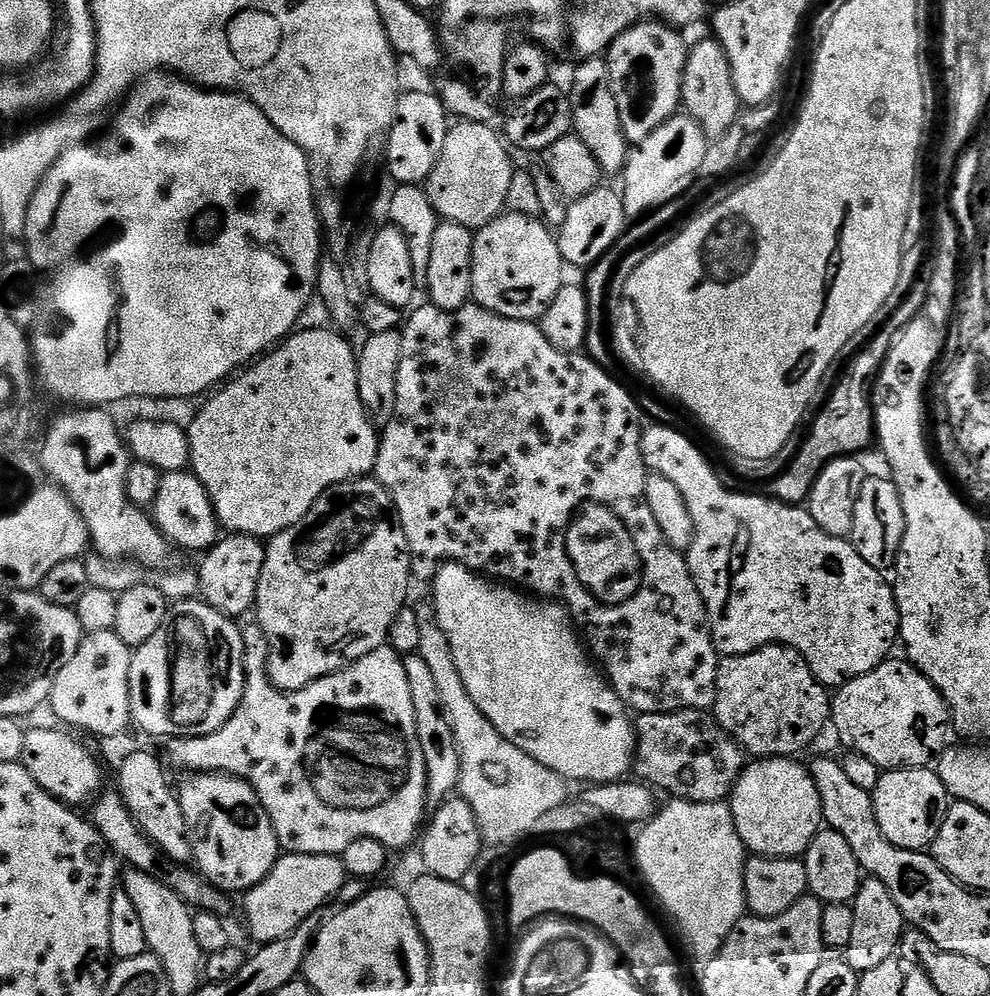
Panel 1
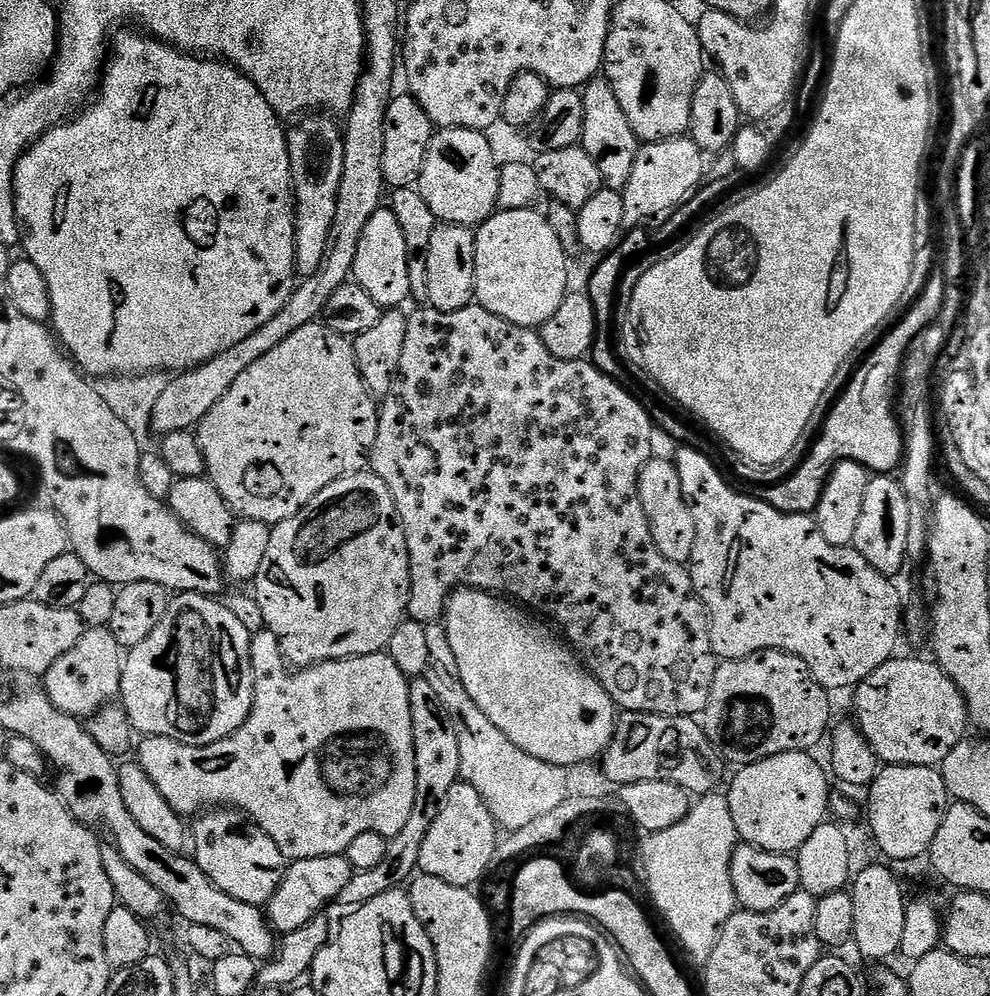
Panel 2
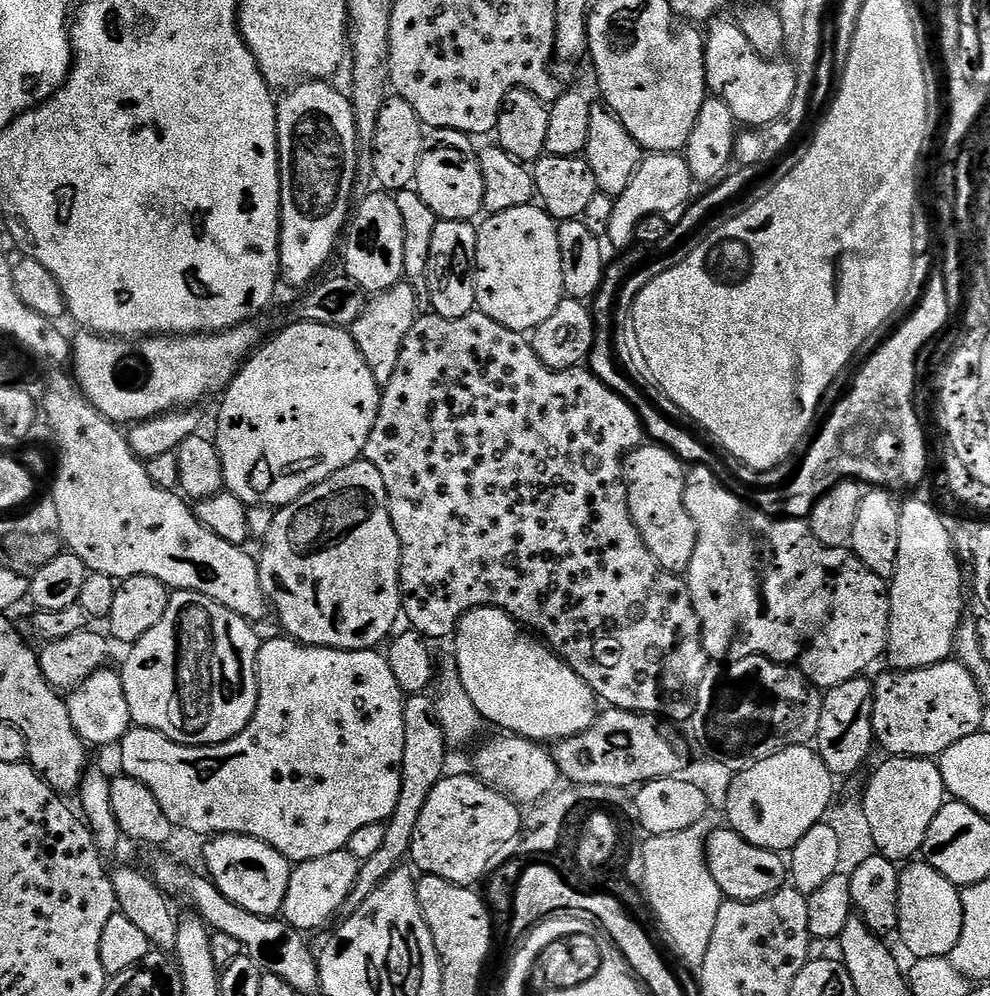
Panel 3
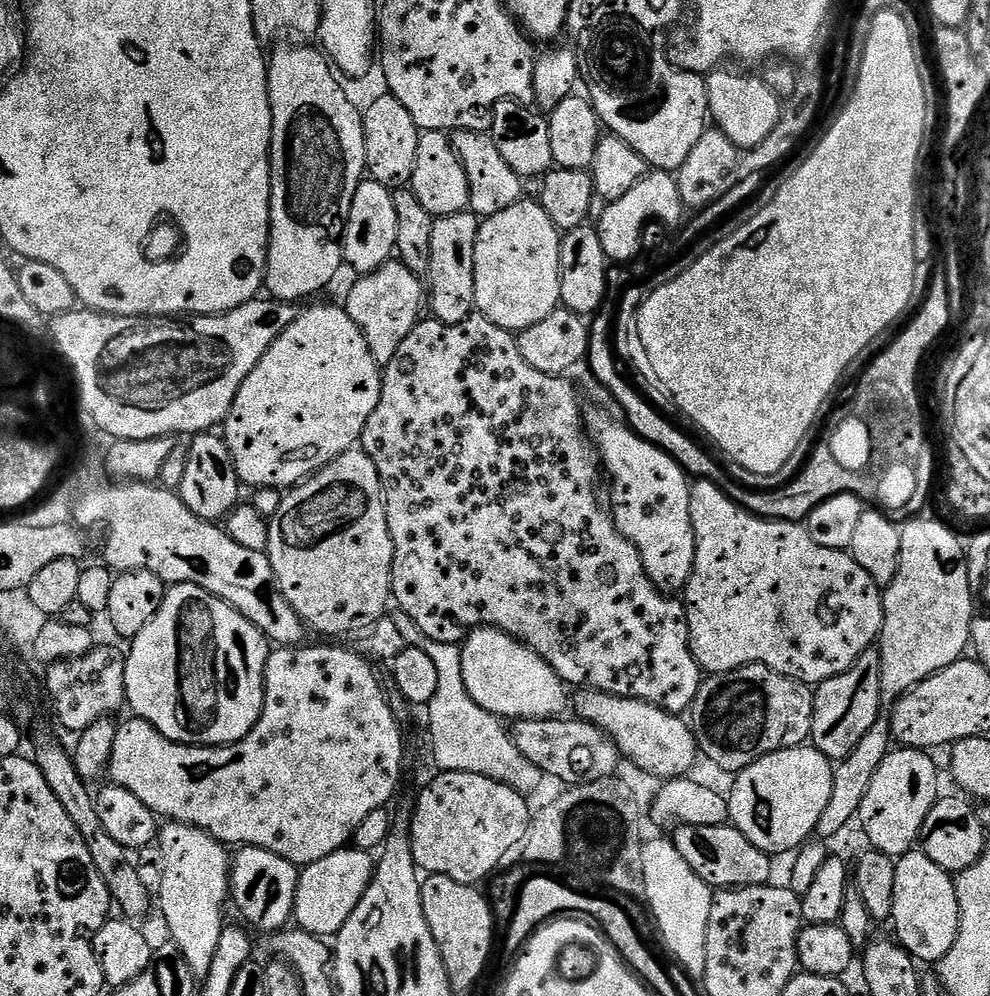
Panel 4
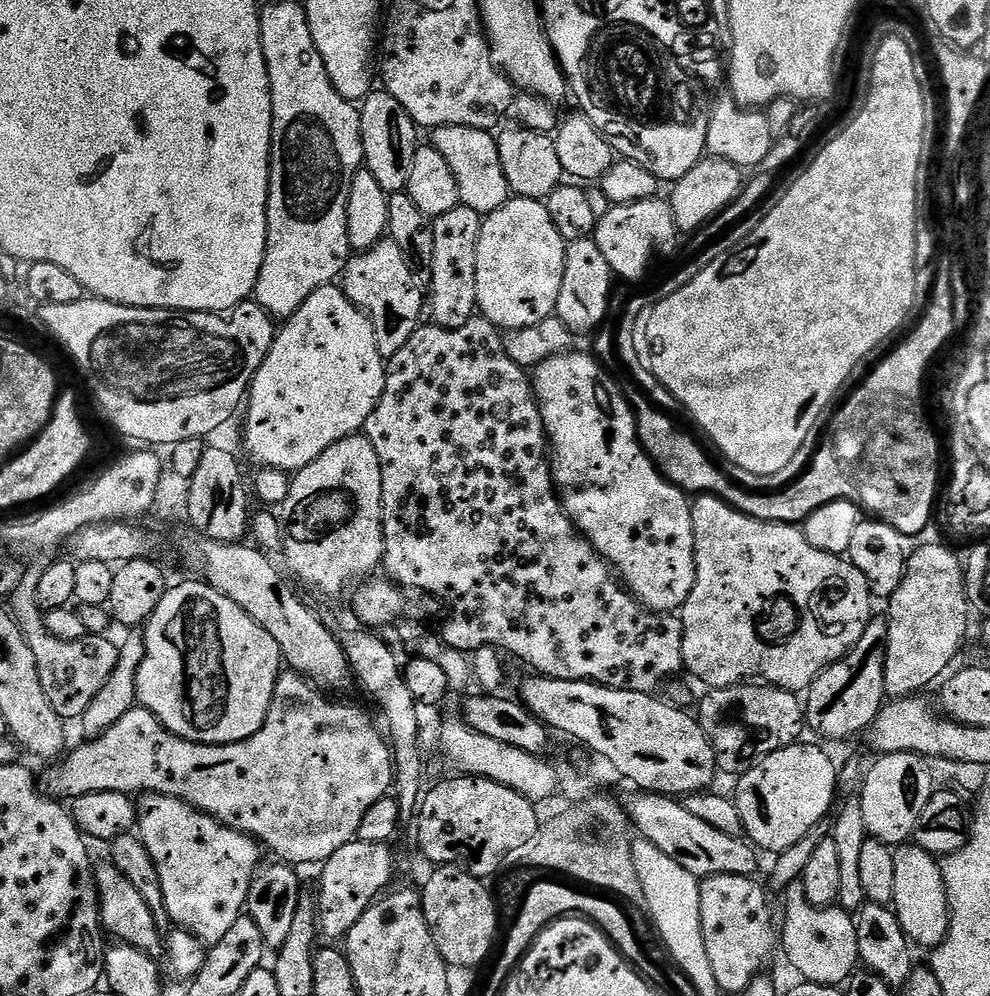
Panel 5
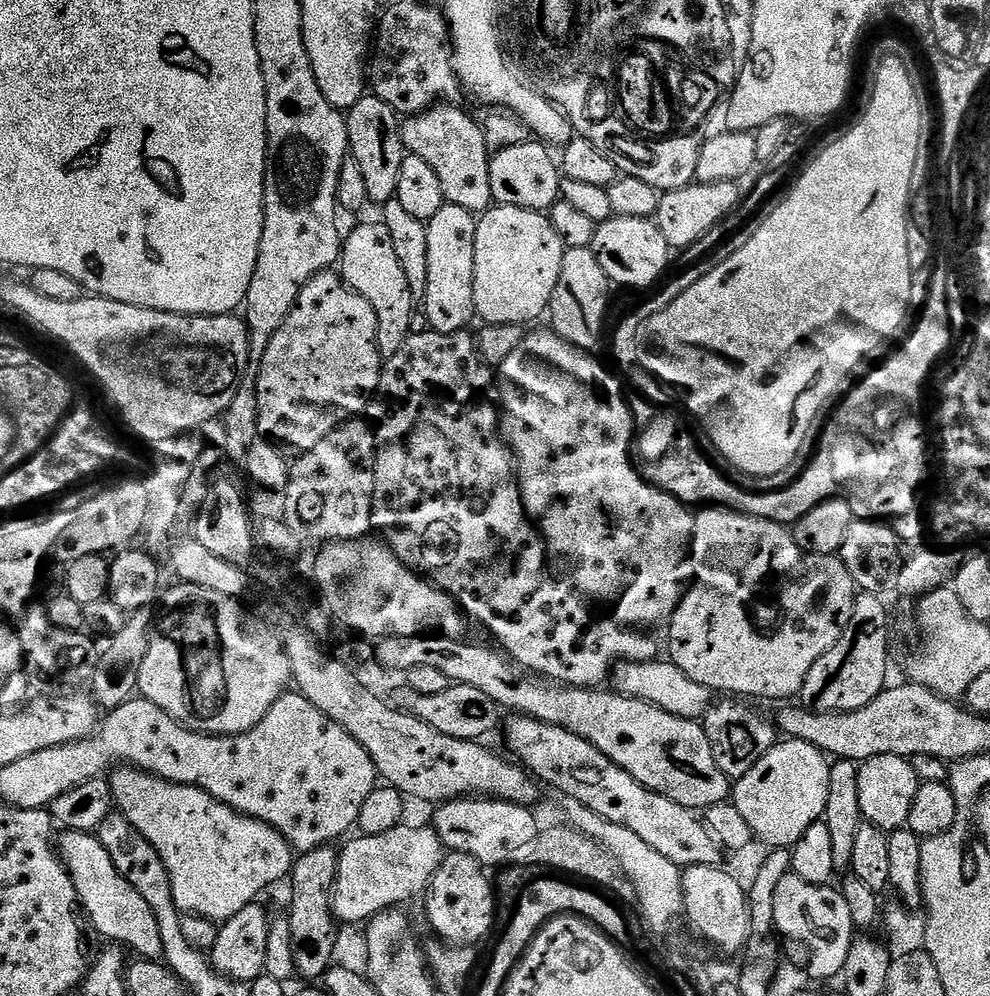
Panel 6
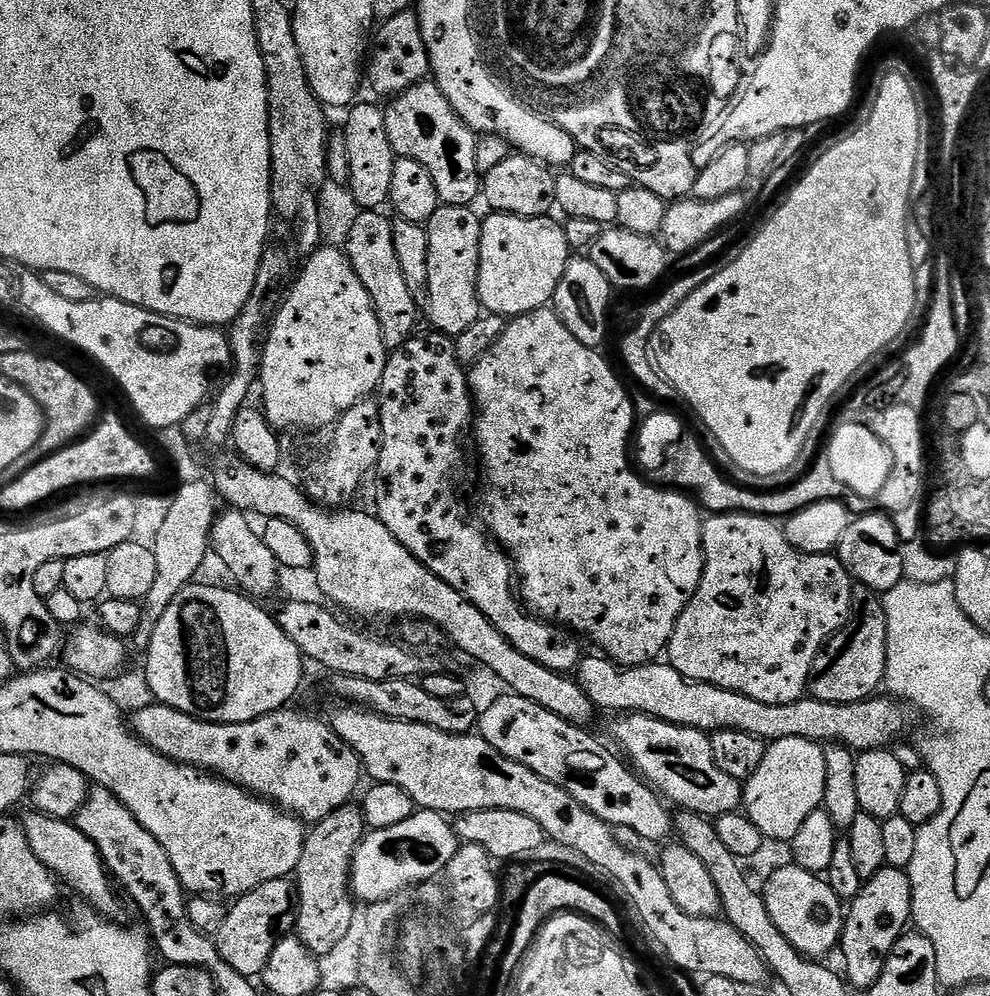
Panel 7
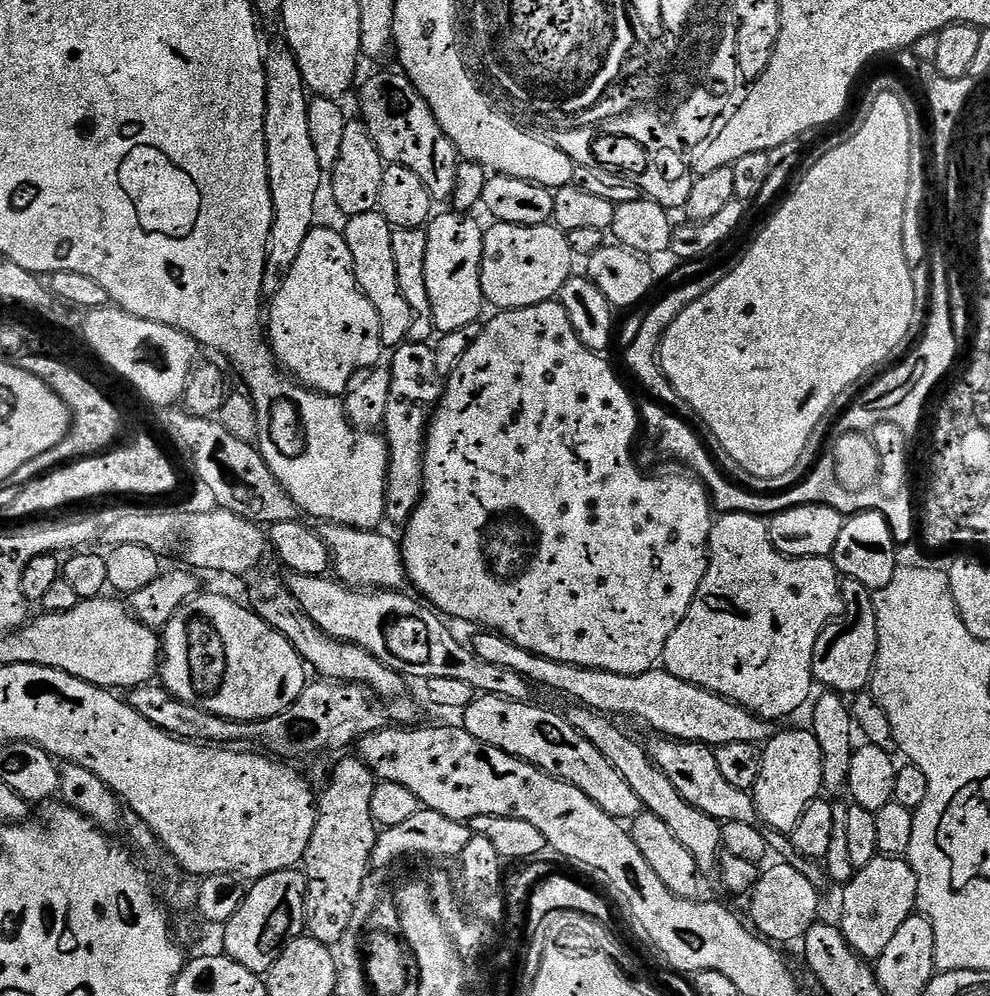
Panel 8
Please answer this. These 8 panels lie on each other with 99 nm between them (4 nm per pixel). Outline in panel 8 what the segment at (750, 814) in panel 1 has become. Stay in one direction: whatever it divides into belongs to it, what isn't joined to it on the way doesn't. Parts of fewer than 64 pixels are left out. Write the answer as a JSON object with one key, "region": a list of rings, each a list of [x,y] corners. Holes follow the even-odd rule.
{"region":[[[811,730],[804,732],[777,731],[776,735],[763,745],[762,774],[758,774],[758,782],[752,789],[757,814],[769,829],[791,834],[803,812],[812,800],[821,795],[822,782],[822,746],[818,746],[818,738],[814,738]]]}

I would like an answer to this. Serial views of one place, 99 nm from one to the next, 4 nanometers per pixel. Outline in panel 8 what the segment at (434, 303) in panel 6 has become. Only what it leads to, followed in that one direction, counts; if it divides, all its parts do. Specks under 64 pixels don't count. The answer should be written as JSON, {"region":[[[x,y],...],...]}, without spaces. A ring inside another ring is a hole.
{"region":[[[447,210],[433,215],[426,225],[428,241],[426,242],[426,294],[430,294],[430,310],[432,311],[432,327],[443,334],[462,330],[466,326],[476,324],[479,316],[486,309],[486,301],[482,294],[482,246],[485,229],[475,220],[475,215],[455,210]]]}

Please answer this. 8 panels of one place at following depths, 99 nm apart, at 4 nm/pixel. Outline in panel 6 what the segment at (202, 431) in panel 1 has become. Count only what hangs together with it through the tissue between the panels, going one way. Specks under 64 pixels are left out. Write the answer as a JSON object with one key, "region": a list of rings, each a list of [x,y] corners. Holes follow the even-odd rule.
{"region":[[[329,270],[319,272],[314,278],[310,278],[310,282],[306,282],[306,286],[298,294],[296,305],[290,310],[286,322],[282,322],[278,334],[274,334],[274,338],[268,343],[268,349],[262,358],[262,374],[258,374],[258,426],[261,433],[271,438],[277,445],[289,444],[290,447],[297,448],[297,453],[303,454],[309,452],[314,446],[318,446],[318,442],[322,442],[322,438],[330,435],[335,428],[339,428],[348,420],[359,417],[368,408],[369,401],[379,386],[382,357],[380,348],[376,344],[377,334],[378,318],[374,306],[370,306],[366,298],[362,298],[353,288],[349,288],[339,274]]]}

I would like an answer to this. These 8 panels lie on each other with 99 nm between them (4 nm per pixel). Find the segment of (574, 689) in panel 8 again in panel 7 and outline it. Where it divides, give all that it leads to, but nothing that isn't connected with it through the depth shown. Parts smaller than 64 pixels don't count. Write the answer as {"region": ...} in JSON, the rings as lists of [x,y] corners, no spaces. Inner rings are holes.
{"region":[[[603,654],[595,655],[585,655],[581,659],[580,667],[574,673],[575,679],[580,681],[582,690],[588,695],[590,702],[596,704],[597,709],[604,711],[605,708],[608,712],[616,712],[615,714],[640,712],[643,716],[653,716],[656,719],[661,719],[662,722],[674,723],[680,727],[690,727],[707,734],[722,730],[738,730],[765,742],[782,738],[806,738],[821,746],[844,744],[856,754],[873,752],[876,748],[887,749],[891,745],[888,743],[898,739],[900,731],[904,728],[903,710],[905,711],[905,709],[892,698],[887,698],[888,700],[869,698],[853,704],[831,704],[805,698],[789,704],[770,706],[766,702],[754,702],[754,698],[746,698],[746,694],[722,690],[713,684],[700,684],[697,680],[688,680],[667,662],[653,662],[625,668],[624,665],[608,659]]]}

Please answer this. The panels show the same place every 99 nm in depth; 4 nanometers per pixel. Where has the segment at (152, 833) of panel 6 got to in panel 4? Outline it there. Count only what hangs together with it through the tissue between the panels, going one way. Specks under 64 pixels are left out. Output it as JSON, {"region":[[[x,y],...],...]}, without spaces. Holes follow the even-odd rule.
{"region":[[[168,822],[159,829],[158,849],[164,859],[164,873],[160,876],[160,896],[158,892],[158,912],[164,915],[168,923],[171,943],[177,944],[182,954],[190,962],[190,970],[196,977],[203,978],[210,974],[210,962],[214,958],[214,950],[218,950],[218,938],[222,938],[222,930],[226,927],[224,920],[224,903],[230,900],[230,852],[210,833],[195,828],[193,824],[177,824]]]}

